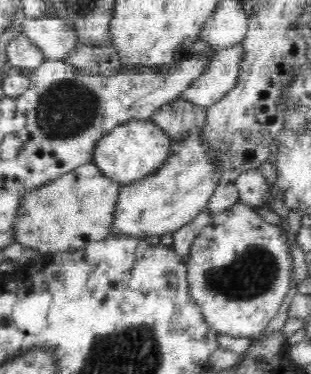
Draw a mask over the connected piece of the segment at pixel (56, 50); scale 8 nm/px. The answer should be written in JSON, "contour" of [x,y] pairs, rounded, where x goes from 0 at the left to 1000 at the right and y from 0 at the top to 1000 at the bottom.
{"contour":[[[84,43],[71,88],[129,128],[148,160],[206,166],[244,120],[257,118],[228,67],[180,43]]]}

